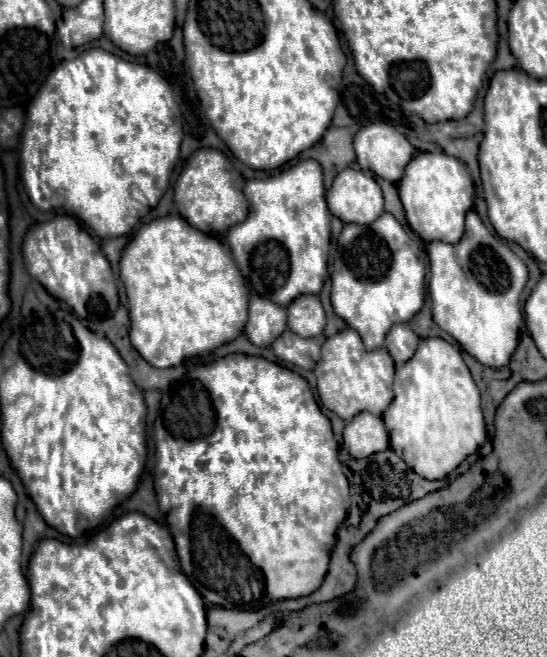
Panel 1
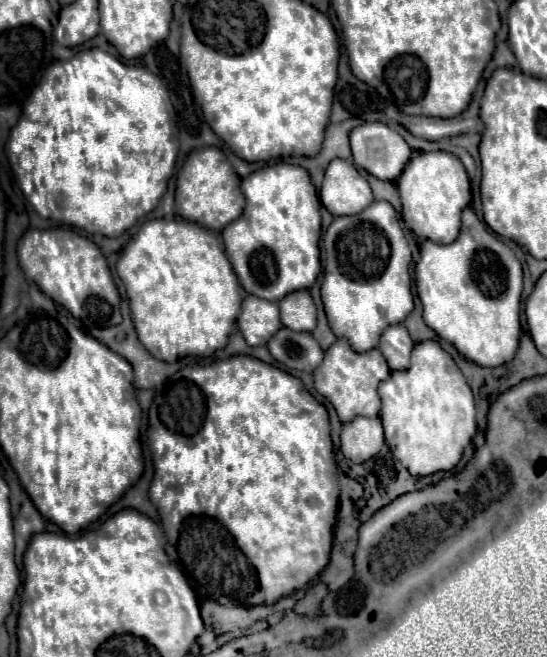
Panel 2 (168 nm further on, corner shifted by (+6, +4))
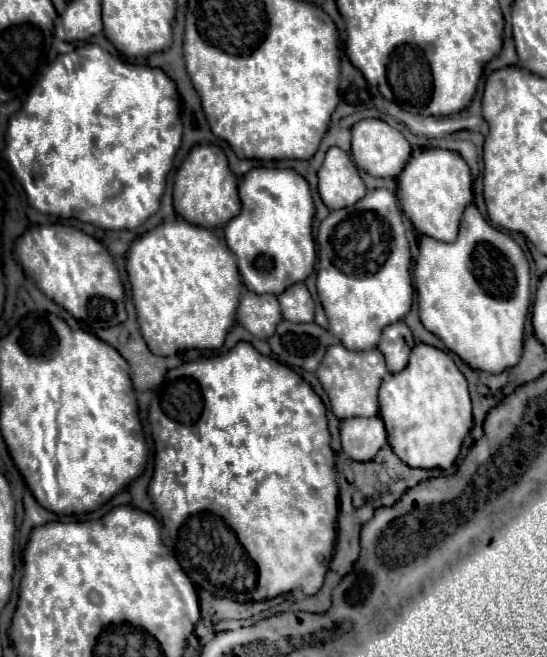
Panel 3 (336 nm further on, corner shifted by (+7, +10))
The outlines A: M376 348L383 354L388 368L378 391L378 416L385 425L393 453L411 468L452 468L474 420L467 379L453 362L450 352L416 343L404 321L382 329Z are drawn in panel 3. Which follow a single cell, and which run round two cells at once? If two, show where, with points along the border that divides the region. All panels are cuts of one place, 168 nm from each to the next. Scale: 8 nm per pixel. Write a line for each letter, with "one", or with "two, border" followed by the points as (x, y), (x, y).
A: two, border (416, 343), (409, 354), (408, 363), (399, 371), (388, 373)

